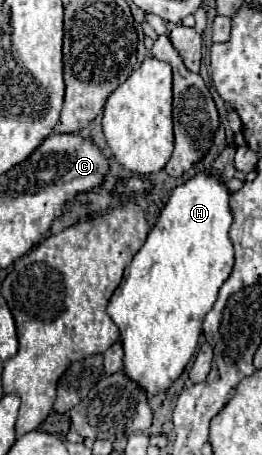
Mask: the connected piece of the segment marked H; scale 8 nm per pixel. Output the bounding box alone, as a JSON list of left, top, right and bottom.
[107,171,233,395]

